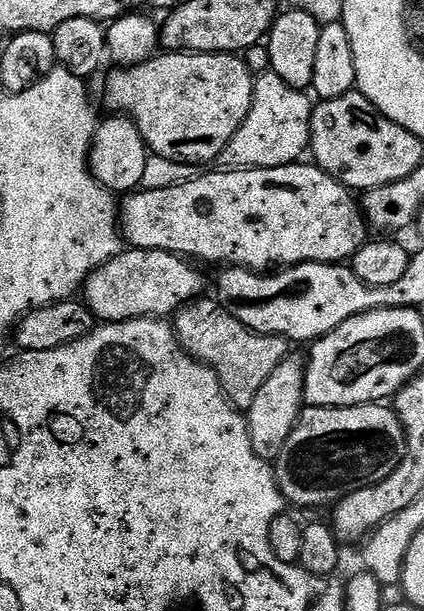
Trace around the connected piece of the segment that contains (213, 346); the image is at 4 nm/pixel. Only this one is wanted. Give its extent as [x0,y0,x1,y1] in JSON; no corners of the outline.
[173,297,288,409]

